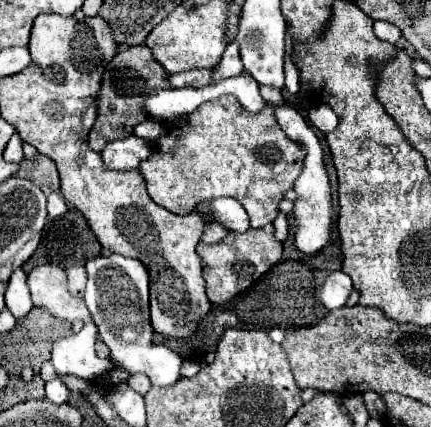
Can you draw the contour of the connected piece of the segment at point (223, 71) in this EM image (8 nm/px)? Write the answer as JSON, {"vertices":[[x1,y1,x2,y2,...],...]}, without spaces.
{"vertices":[[230,42,222,54,222,60,218,62,218,66,212,68,212,84,224,80,224,78,232,78,232,76,238,76,244,72,244,66,242,66,242,60,240,60,240,54,238,54,238,44,236,42]]}

